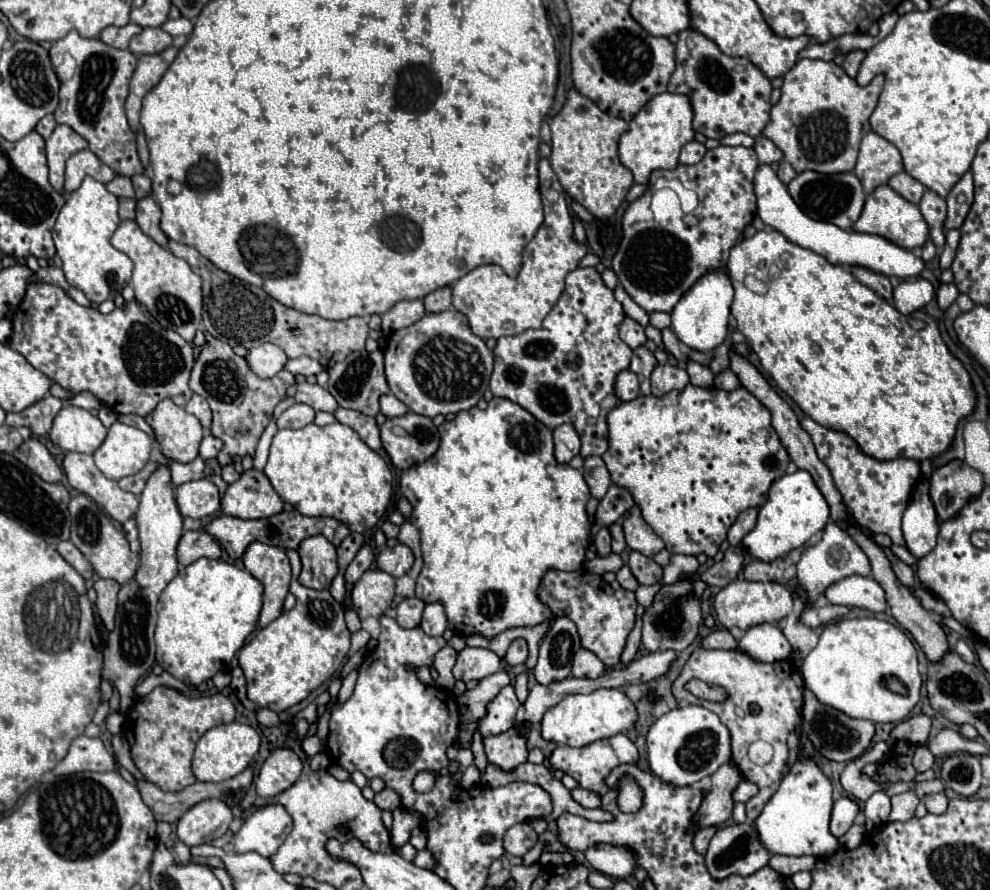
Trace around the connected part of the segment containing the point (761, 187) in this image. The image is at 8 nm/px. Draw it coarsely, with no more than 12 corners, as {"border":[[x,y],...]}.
{"border":[[771,166],[759,218],[829,264],[915,278],[925,262],[881,236],[805,216]]}

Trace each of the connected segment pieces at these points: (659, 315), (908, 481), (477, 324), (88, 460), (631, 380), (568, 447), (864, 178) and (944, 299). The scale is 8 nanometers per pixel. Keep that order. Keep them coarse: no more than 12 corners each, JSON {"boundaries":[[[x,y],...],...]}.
{"boundaries":[[[651,312],[651,326],[663,330],[671,326],[667,312]],[[803,418],[861,528],[905,546],[901,516],[921,476],[845,432]],[[539,162],[545,222],[521,272],[471,270],[453,308],[479,338],[539,328],[589,248],[565,190]],[[67,452],[71,488],[117,522],[137,512],[137,496],[105,478],[89,454]],[[631,370],[615,380],[615,394],[627,402],[639,396],[639,380]],[[573,424],[553,430],[557,462],[579,454],[581,442]],[[867,132],[855,176],[865,192],[903,170],[899,150]],[[941,284],[937,290],[939,308],[947,310],[959,290],[955,284]]]}

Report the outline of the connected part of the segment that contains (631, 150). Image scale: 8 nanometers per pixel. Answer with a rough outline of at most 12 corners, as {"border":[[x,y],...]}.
{"border":[[653,96],[619,140],[635,182],[693,140],[689,96]]}

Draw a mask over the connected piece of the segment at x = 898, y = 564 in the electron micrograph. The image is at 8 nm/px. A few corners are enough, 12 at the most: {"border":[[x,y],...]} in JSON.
{"border":[[885,548],[895,576],[913,592],[915,574]]}

